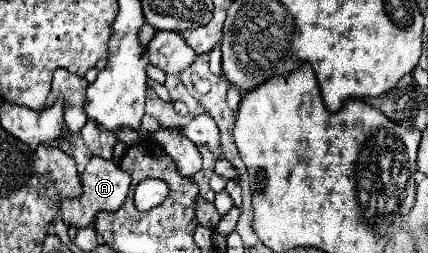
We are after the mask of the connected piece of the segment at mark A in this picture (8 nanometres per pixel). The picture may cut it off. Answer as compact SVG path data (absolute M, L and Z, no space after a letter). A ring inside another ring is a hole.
M94 156L88 162L80 180L82 180L82 190L84 190L80 200L64 200L64 204L62 204L64 224L72 226L72 228L78 228L78 230L90 226L94 222L96 214L102 212L102 210L104 212L116 212L124 204L124 200L128 196L128 190L130 190L130 176L124 170L118 168L118 162L104 160L104 158L98 158L98 156Z

